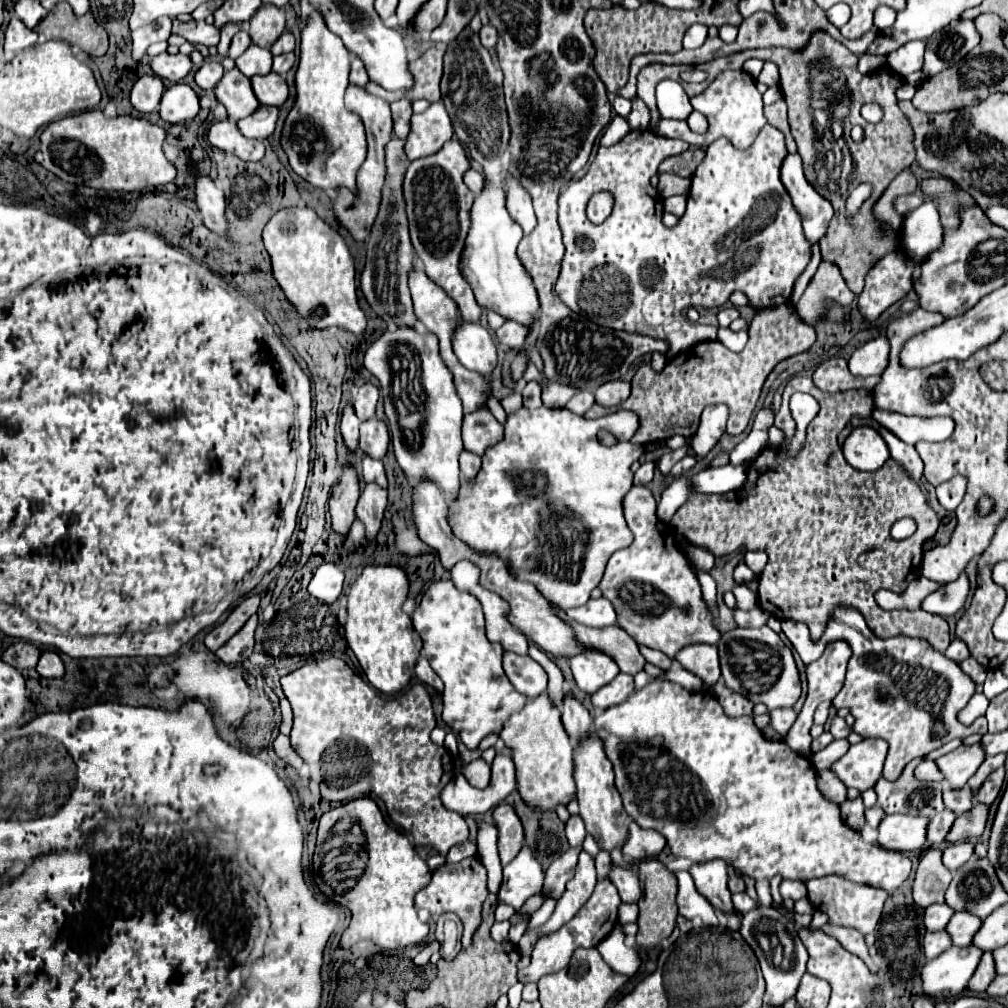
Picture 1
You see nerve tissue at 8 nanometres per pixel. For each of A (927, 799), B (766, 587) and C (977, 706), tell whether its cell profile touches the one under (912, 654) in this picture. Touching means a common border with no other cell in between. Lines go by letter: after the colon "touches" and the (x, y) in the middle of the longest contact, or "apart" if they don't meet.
A: touches (901, 772)
B: touches (872, 629)
C: touches (962, 709)

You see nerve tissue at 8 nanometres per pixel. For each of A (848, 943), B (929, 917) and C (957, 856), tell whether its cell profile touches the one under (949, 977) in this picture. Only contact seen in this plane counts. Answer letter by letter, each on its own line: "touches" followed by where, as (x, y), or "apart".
A: apart
B: apart
C: apart

